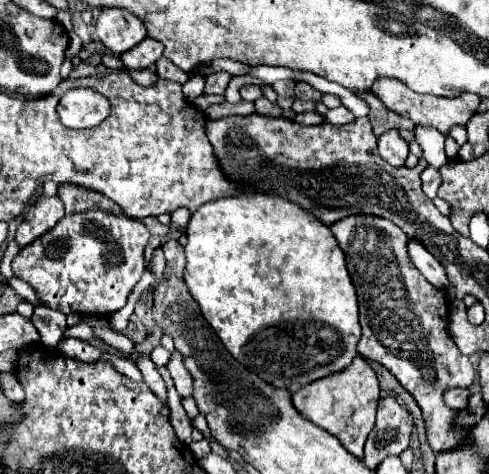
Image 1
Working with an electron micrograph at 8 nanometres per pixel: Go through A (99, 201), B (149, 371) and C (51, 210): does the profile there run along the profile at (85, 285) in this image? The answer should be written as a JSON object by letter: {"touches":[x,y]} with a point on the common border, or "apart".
{"A":{"touches":[96,209]},"B":"apart","C":{"touches":[43,234]}}

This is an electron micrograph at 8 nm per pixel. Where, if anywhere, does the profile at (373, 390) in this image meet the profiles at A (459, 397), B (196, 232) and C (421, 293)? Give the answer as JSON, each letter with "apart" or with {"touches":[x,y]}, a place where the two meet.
{"A":"apart","B":{"touches":[333,373]},"C":{"touches":[363,357]}}

